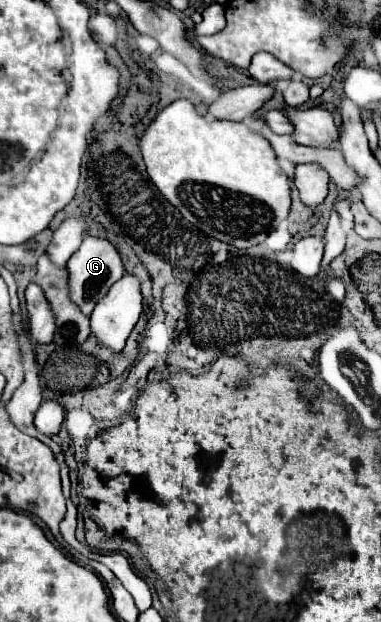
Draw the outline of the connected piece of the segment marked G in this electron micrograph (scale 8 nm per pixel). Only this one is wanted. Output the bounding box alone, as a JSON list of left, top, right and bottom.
[68,236,124,314]

